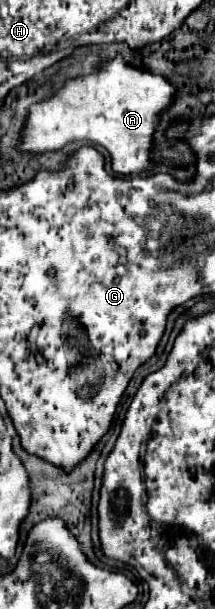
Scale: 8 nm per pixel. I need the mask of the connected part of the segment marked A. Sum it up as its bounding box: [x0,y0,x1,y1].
[19,57,175,175]

